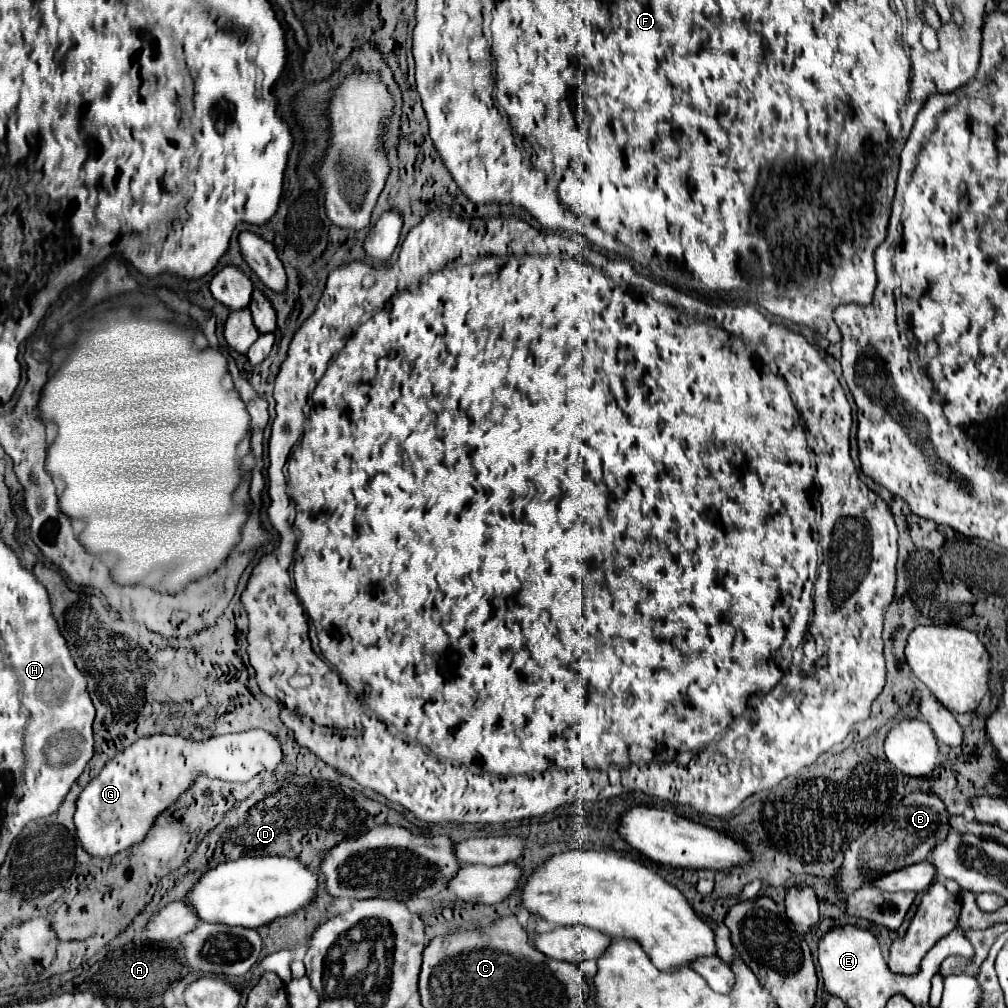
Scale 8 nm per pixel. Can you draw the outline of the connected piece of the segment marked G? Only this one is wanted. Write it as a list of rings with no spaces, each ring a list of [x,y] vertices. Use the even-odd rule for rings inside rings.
[[[262,729],[210,735],[202,741],[166,733],[140,737],[114,755],[78,795],[74,813],[76,837],[88,855],[100,859],[112,857],[140,843],[158,815],[174,805],[198,777],[244,783],[258,773],[274,771],[280,761],[282,749],[278,739]]]

